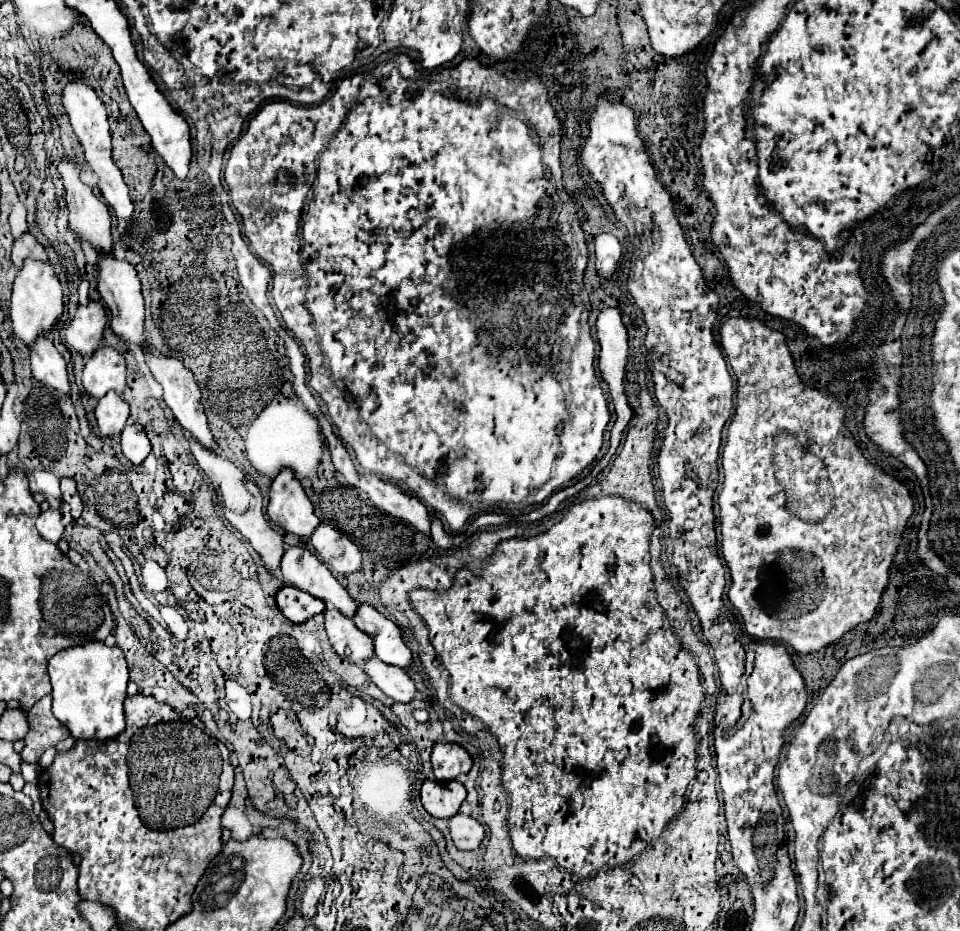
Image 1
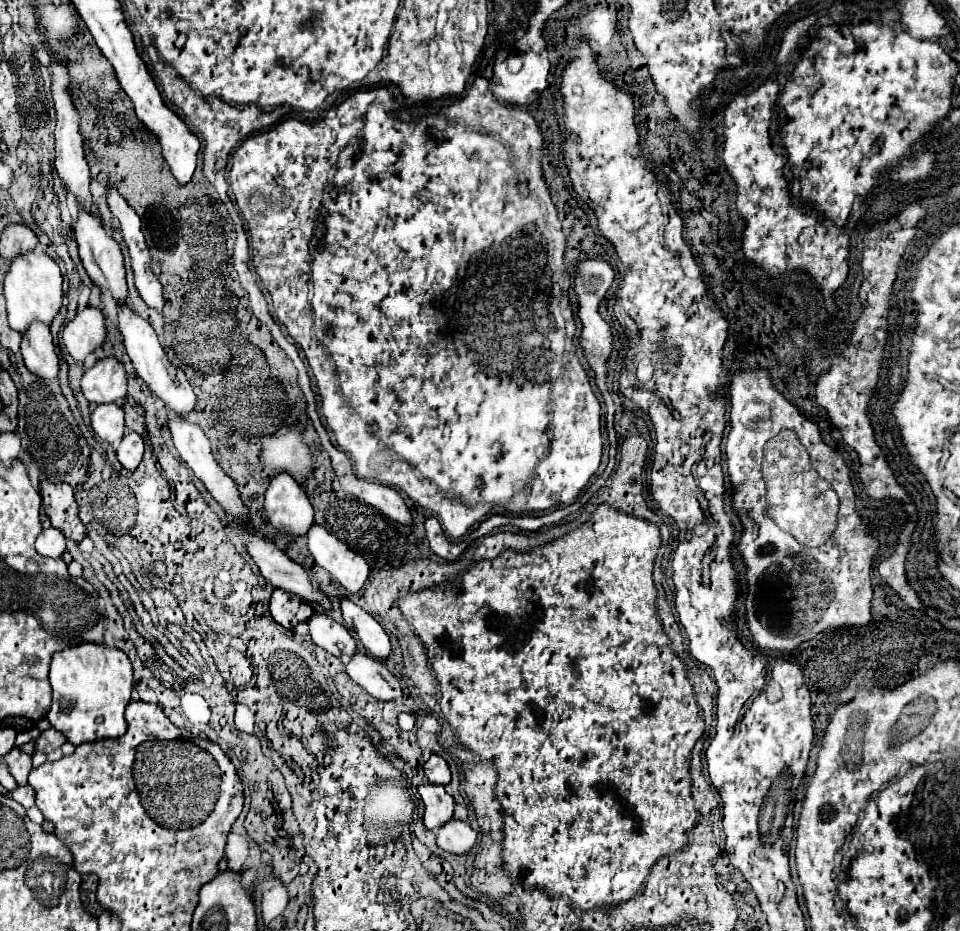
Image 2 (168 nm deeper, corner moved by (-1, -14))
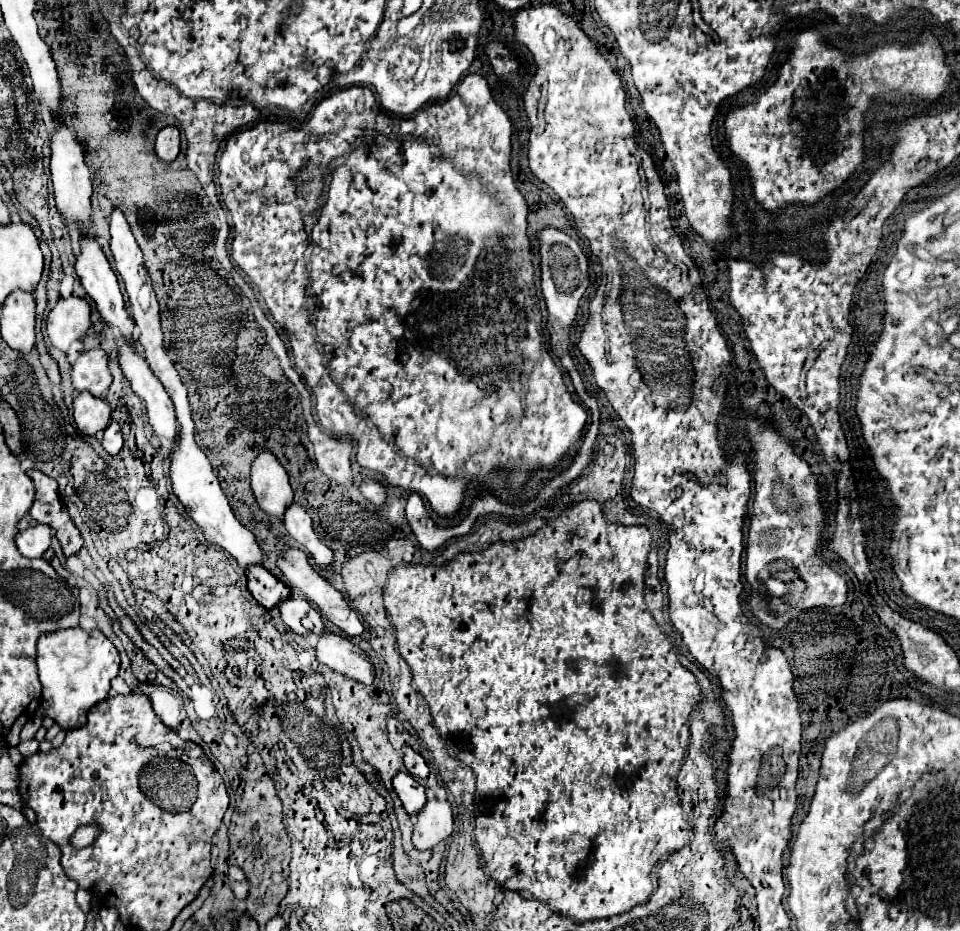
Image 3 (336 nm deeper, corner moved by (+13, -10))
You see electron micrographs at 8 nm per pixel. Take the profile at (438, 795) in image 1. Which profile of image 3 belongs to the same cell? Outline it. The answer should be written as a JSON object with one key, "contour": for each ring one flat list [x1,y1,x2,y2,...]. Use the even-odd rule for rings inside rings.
{"contour":[[398,773,394,779,392,779,392,785,400,797,400,801,404,803,406,807,406,813,410,817,418,815,422,809,424,809,424,803,426,803,426,789,420,781,416,781,412,775,408,773]]}

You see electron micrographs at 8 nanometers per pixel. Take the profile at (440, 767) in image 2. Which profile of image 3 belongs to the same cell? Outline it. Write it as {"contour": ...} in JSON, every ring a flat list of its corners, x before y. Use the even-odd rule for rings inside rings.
{"contour":[[404,747,404,765,406,765,408,773,414,775,414,779,426,779,430,773,424,757,420,753,416,753,412,747]]}

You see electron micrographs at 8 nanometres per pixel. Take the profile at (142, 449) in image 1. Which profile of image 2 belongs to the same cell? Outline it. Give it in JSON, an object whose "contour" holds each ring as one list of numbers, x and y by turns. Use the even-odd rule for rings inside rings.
{"contour":[[126,433,116,449,116,457,118,461,128,469,134,471,138,467,138,463,142,461,142,453,144,453,144,441,138,433]]}

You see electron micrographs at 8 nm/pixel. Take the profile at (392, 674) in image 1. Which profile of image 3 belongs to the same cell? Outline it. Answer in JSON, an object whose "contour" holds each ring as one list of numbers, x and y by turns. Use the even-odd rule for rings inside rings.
{"contour":[[324,633,316,645,316,657,320,663,328,665,330,669,362,683,374,683,374,669,372,663,344,637,336,633]]}

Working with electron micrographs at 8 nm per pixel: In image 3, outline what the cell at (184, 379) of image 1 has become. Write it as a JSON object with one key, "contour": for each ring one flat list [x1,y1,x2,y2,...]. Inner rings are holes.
{"contour":[[80,237,80,253,76,255,76,275,80,277,80,283,82,287,86,289,86,293,94,299,102,319,110,325,110,327,116,327,120,337,126,339,128,343,136,343,134,339,134,321,132,317,128,315,128,309,126,309,126,303,122,299,122,293,120,293,120,287,118,287,118,281,116,281,116,275,114,271,110,269,100,245,92,239,92,237]]}

